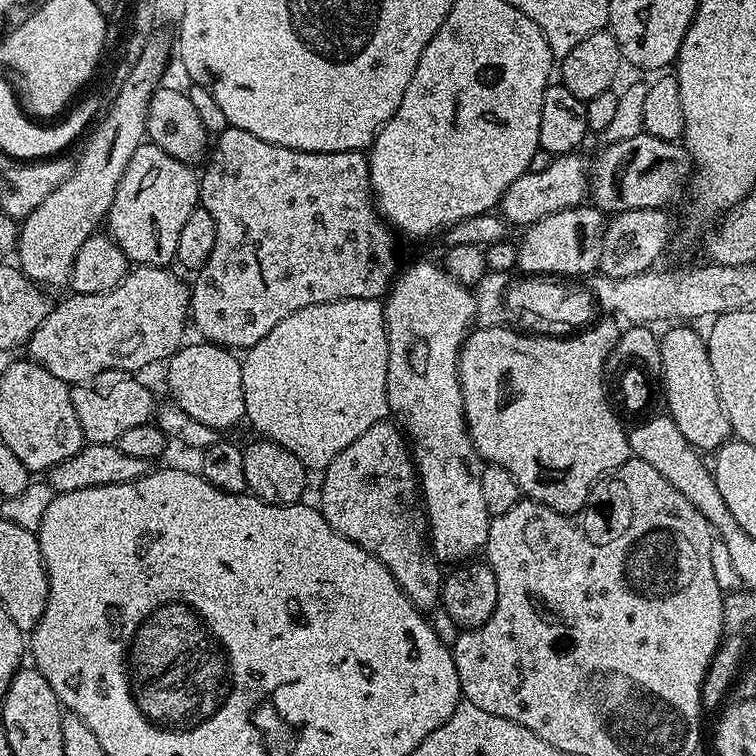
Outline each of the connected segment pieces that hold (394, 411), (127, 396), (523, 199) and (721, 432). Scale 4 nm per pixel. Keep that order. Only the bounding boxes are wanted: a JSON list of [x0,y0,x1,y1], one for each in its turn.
[[383,263,490,566],[72,372,154,444],[498,154,590,226],[658,326,734,454]]

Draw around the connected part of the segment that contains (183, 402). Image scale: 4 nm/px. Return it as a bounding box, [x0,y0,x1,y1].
[167,343,245,430]

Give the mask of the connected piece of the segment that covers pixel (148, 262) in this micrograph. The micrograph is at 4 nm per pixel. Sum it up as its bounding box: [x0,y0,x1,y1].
[106,142,200,268]

